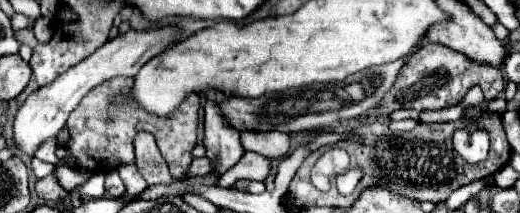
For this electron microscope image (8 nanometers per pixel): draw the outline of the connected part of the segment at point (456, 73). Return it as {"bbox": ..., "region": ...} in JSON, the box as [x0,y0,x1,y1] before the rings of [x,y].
{"bbox":[378,42,504,114],"region":[[[426,42],[408,60],[408,64],[400,70],[392,90],[378,104],[378,114],[392,114],[394,110],[400,110],[400,108],[416,108],[416,110],[444,108],[444,106],[460,102],[462,96],[466,94],[466,90],[474,84],[482,86],[486,100],[498,98],[498,94],[504,90],[502,70],[494,68],[490,64],[474,62],[472,58],[468,58],[462,52],[456,52],[448,46]]]}

